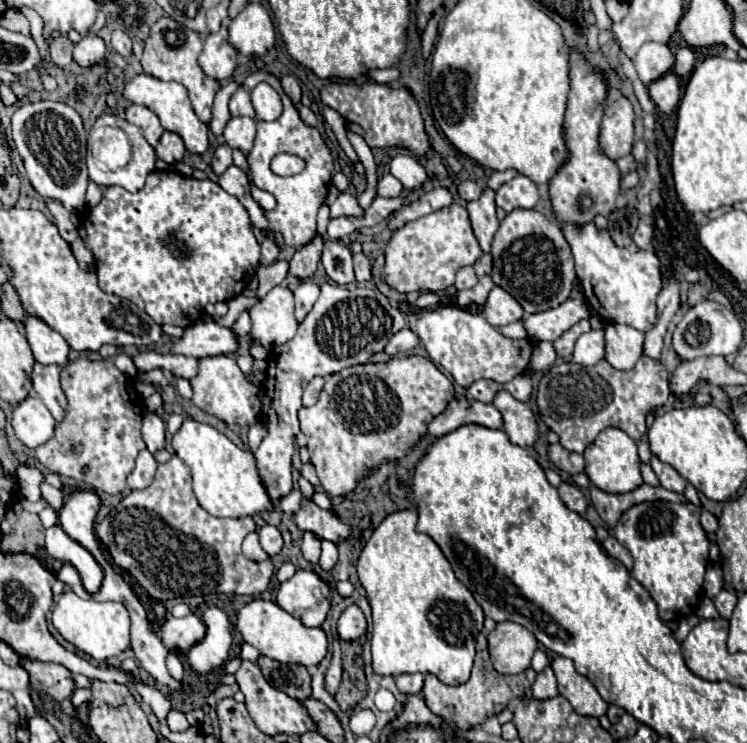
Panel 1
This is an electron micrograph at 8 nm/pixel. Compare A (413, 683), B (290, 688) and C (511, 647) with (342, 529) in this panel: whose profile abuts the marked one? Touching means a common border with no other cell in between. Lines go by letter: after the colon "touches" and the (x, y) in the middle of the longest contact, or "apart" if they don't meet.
A: apart
B: apart
C: apart

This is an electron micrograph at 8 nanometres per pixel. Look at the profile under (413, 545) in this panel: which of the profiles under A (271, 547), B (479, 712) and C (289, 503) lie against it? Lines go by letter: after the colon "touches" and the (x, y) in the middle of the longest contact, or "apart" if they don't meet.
A: apart
B: touches (447, 683)
C: apart

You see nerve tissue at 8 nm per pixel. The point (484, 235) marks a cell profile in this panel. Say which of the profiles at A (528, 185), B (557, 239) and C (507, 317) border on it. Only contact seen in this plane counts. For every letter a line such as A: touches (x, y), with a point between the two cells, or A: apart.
A: touches (494, 199)
B: touches (493, 237)
C: apart

